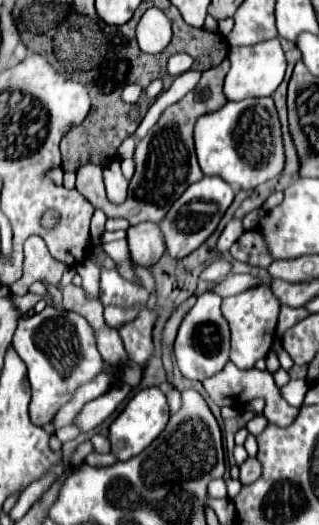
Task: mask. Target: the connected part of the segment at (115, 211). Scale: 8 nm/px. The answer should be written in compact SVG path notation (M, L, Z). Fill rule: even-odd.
M225 59L225 63L207 69L199 81L199 85L189 91L183 99L179 99L177 103L173 103L171 107L167 107L159 121L147 131L147 135L137 143L135 147L135 175L129 183L129 193L127 199L121 205L111 203L105 195L93 203L95 207L103 209L107 217L123 217L127 219L131 225L137 225L141 221L153 221L159 223L167 211L171 209L171 205L185 193L185 189L189 185L193 185L195 181L199 181L203 177L199 165L197 165L197 157L195 157L195 145L193 145L193 127L195 121L209 113L209 111L217 111L227 103L227 97L223 93L223 79L229 71L229 61Z

